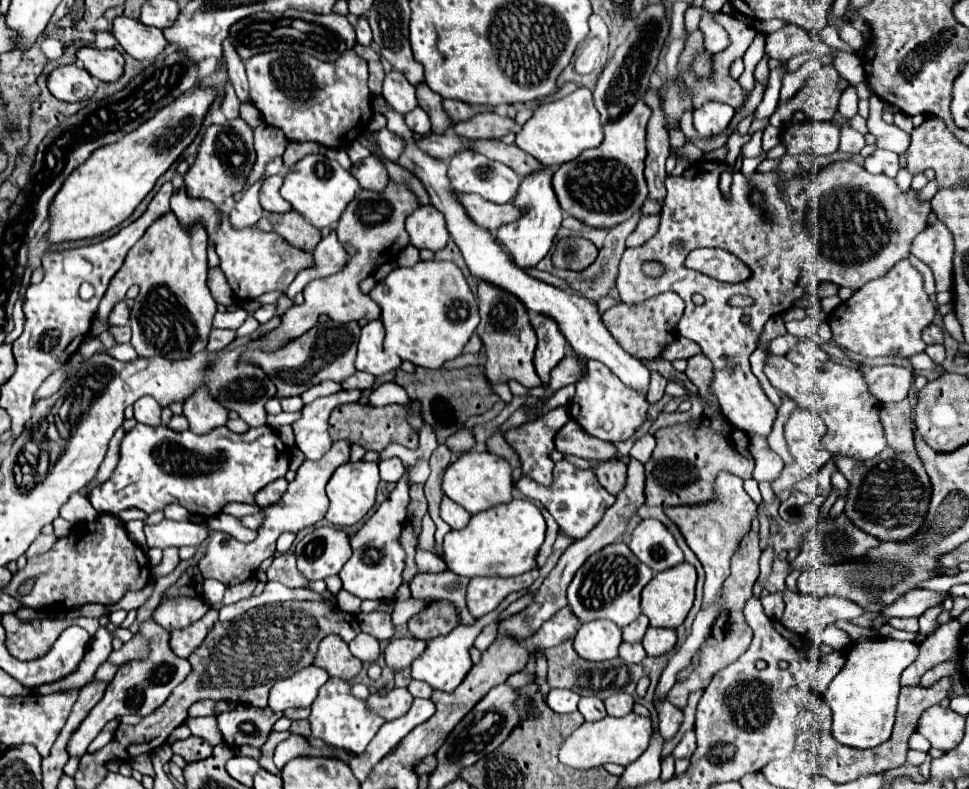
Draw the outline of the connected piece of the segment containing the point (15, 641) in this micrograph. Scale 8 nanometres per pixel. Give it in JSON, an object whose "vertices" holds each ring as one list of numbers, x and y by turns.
{"vertices":[[5,614,3,616,3,628,7,632,5,646,9,654,15,656,17,660,37,660,39,656,45,656,51,650,53,642,59,638,59,634,73,624,85,628,91,636,99,628,97,618,71,618,71,620,45,618,45,620,21,622,13,614]]}

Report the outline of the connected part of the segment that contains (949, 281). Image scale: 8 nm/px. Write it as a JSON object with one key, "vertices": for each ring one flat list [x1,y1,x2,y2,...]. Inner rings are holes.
{"vertices":[[939,220,913,240,911,254,933,270,937,292,951,290,953,286,953,250,953,236]]}

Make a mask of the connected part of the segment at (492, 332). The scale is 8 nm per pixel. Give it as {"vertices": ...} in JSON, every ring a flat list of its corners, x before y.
{"vertices":[[479,282,479,312,481,322,477,326,477,334,485,348,485,374,491,382,507,382,517,380,525,388,541,386,539,376,533,368,533,352,537,344,537,336,533,334,533,326,529,320,529,310,519,298,505,294,505,290,497,290,497,286,485,286]]}

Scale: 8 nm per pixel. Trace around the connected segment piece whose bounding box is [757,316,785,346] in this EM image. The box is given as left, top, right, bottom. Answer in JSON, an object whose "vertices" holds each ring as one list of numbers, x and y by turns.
{"vertices":[[777,316,777,318,769,318,769,322,763,326,763,334,761,334,757,346,769,344,773,338,783,336,783,334,785,334,785,322,783,322,783,318,781,318,781,316]]}

